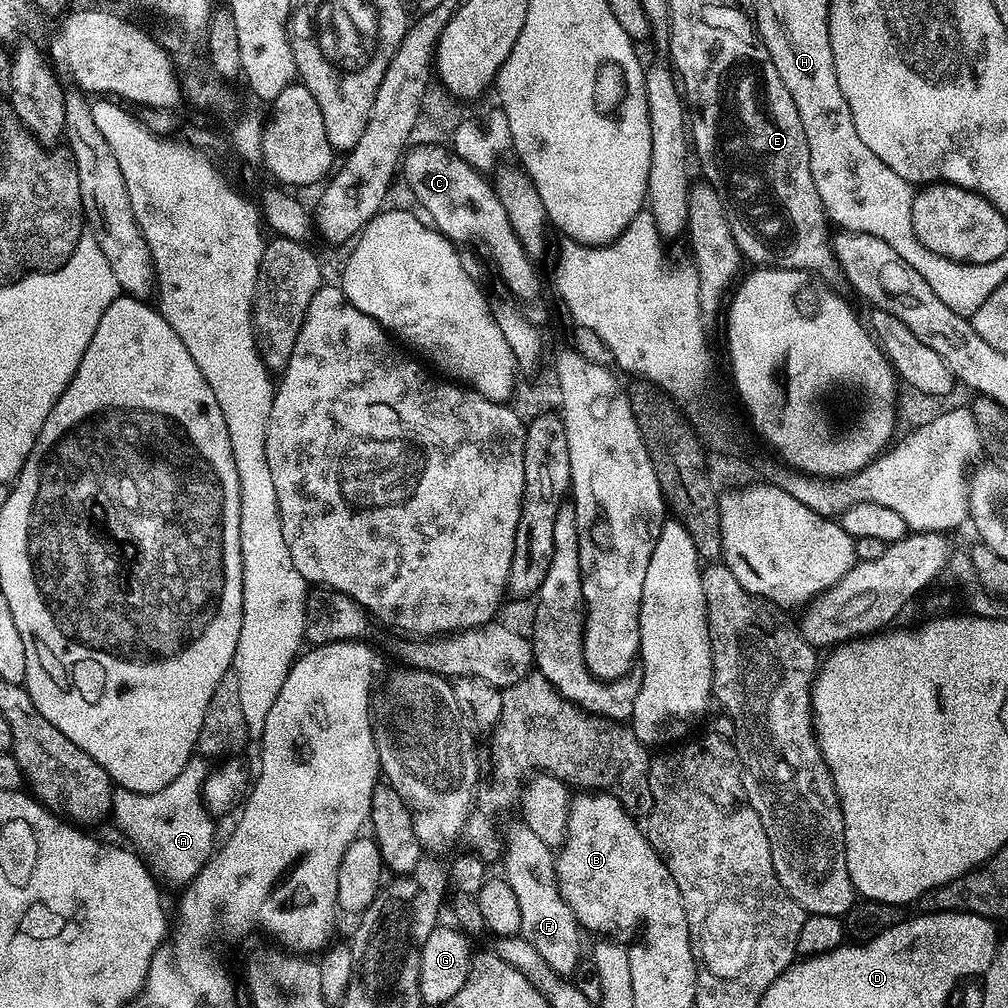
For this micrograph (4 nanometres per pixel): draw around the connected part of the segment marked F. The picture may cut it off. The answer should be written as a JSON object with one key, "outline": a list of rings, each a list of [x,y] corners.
{"outline":[[[517,826],[508,836],[508,844],[506,840],[503,856],[503,879],[507,880],[510,890],[514,890],[514,898],[518,898],[519,935],[538,950],[538,954],[545,959],[550,970],[560,977],[571,977],[582,959],[582,929],[560,893],[556,881],[556,856],[553,849],[548,848],[546,842],[542,842],[542,838],[537,838],[534,830]]]}

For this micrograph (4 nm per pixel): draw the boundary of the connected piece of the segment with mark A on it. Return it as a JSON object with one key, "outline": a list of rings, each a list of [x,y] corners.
{"outline":[[[193,758],[182,766],[182,774],[170,782],[170,786],[162,786],[162,790],[153,792],[135,792],[119,786],[112,789],[112,810],[111,815],[116,816],[120,823],[120,828],[128,836],[133,836],[136,840],[141,840],[144,844],[149,844],[156,851],[156,856],[160,859],[160,864],[164,867],[164,872],[179,886],[187,886],[197,874],[206,867],[208,859],[214,854],[217,847],[216,824],[210,815],[206,803],[206,785],[210,764],[207,759]]]}

